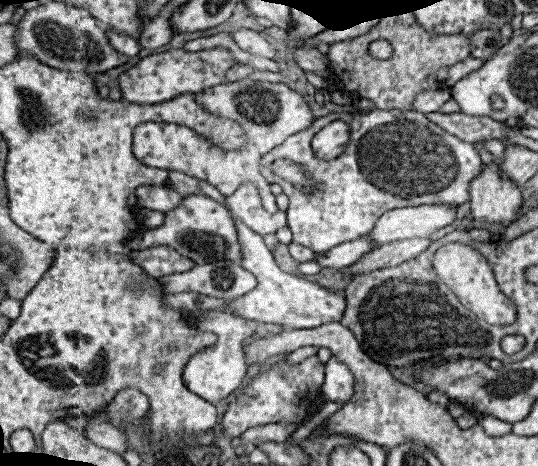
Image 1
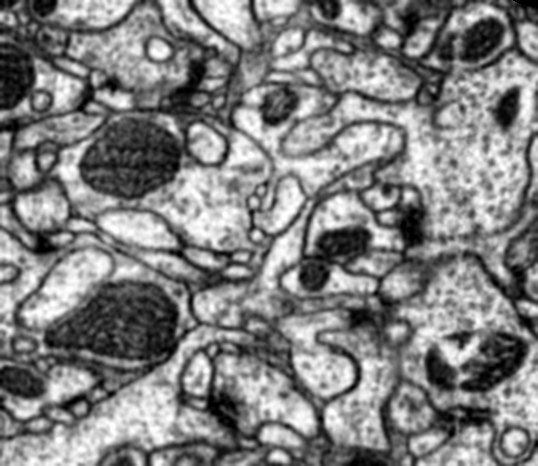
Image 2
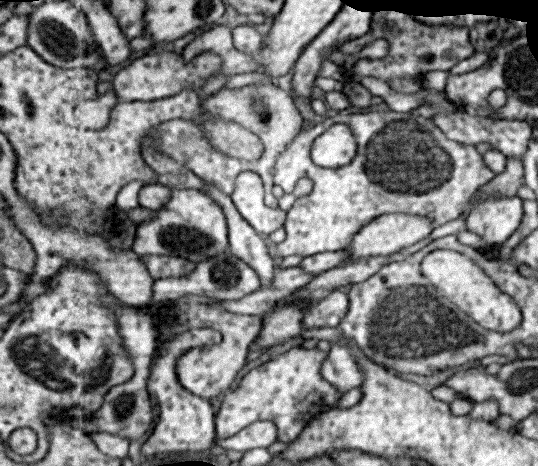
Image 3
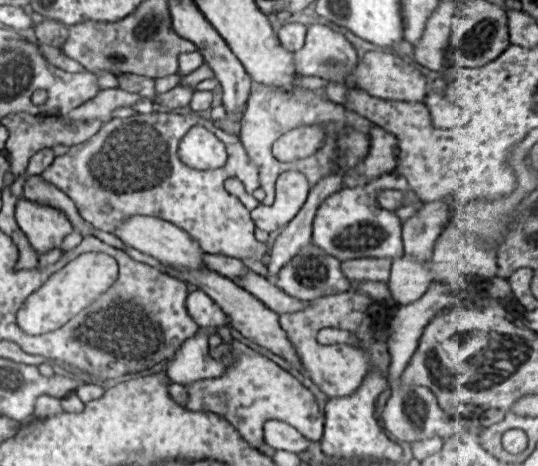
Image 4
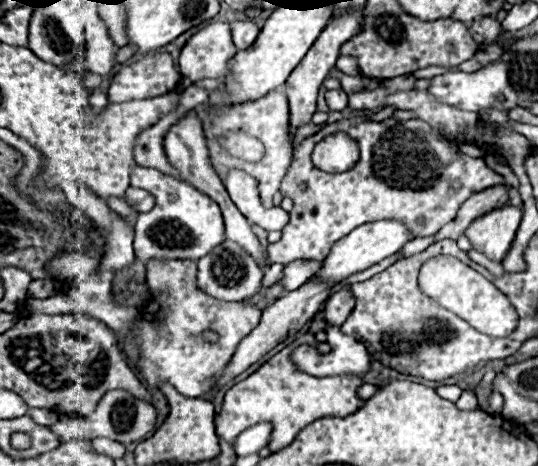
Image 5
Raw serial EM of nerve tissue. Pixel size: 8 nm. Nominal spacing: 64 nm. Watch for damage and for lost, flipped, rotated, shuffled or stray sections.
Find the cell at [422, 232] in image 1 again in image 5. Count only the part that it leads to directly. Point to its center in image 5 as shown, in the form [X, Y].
[366, 246]

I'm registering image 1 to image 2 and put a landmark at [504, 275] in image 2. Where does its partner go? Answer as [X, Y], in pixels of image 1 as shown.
[33, 275]

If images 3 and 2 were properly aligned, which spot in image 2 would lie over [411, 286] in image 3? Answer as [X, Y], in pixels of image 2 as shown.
[126, 286]

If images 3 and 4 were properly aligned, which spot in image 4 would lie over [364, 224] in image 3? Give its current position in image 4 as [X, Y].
[173, 224]

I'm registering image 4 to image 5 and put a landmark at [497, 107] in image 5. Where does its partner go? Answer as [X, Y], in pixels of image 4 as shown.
[40, 107]

